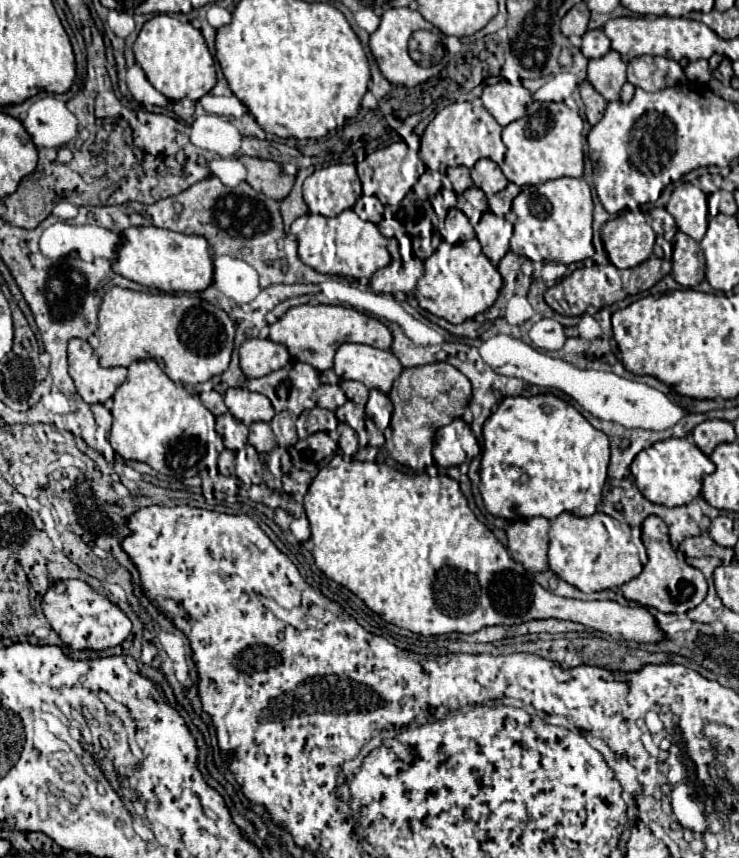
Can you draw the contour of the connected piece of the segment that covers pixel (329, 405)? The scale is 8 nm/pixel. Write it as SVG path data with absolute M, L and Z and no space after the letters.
M320 385L318 389L318 407L324 407L324 409L330 409L330 411L336 411L338 407L342 407L346 403L346 395L344 391L340 389L340 385Z

